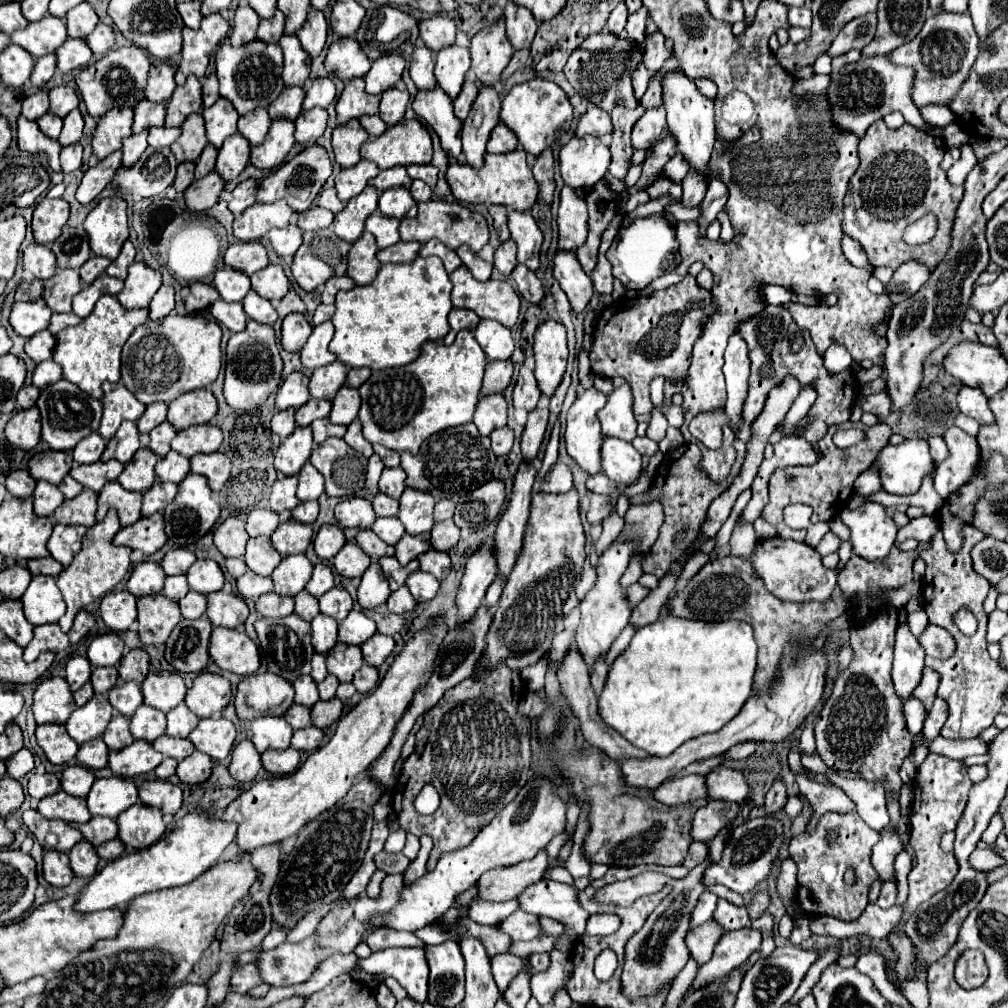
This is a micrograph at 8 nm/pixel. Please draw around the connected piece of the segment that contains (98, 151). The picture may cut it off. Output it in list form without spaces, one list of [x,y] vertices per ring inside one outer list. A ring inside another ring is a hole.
[[[112,108],[100,118],[92,138],[94,154],[100,160],[122,148],[122,138],[132,134],[132,116],[132,108]]]

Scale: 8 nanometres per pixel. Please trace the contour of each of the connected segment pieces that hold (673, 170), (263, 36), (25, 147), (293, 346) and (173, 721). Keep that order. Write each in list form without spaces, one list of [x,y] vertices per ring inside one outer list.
[[[680,152],[664,166],[664,172],[666,176],[672,180],[672,182],[680,182],[686,174],[688,174],[688,164],[684,164],[684,156],[680,156]]]
[[[280,10],[274,12],[272,18],[260,20],[258,24],[258,38],[264,42],[278,42],[284,34],[284,14]]]
[[[24,116],[18,118],[18,146],[22,152],[28,152],[28,154],[44,152],[48,156],[50,168],[60,172],[60,150],[62,150],[60,142],[46,138],[44,132],[40,132],[38,124],[26,120]]]
[[[290,312],[282,322],[282,338],[280,338],[282,348],[286,352],[298,352],[304,346],[310,332],[312,326],[306,320],[306,316],[300,312]]]
[[[182,702],[178,704],[174,710],[170,710],[166,714],[168,718],[168,728],[166,734],[174,736],[174,738],[188,738],[188,734],[196,728],[198,718],[188,710],[188,706]]]

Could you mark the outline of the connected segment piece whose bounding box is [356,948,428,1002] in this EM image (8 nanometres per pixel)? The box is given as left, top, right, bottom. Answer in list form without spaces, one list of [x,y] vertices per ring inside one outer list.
[[[388,948],[374,952],[370,958],[358,960],[356,972],[392,976],[416,1002],[426,1002],[428,998],[428,964],[422,948]]]

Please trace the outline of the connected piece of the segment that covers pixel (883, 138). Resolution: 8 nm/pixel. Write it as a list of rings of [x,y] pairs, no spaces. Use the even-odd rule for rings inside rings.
[[[876,120],[868,128],[864,138],[860,140],[858,156],[860,156],[860,168],[852,176],[848,194],[844,198],[844,234],[852,236],[854,240],[858,240],[864,246],[864,250],[874,266],[888,266],[888,268],[896,270],[900,264],[915,260],[928,267],[932,273],[944,259],[946,250],[950,248],[954,216],[956,216],[956,208],[958,208],[958,204],[962,200],[962,192],[964,192],[962,186],[948,182],[946,172],[940,168],[940,162],[944,158],[944,142],[928,132],[912,128],[910,124],[904,124],[898,130],[890,130],[882,120]],[[880,214],[898,214],[898,216],[892,216],[892,220],[882,220]],[[926,214],[934,214],[937,217],[938,228],[936,228],[934,238],[920,246],[906,244],[902,240],[904,220],[919,219]]]

